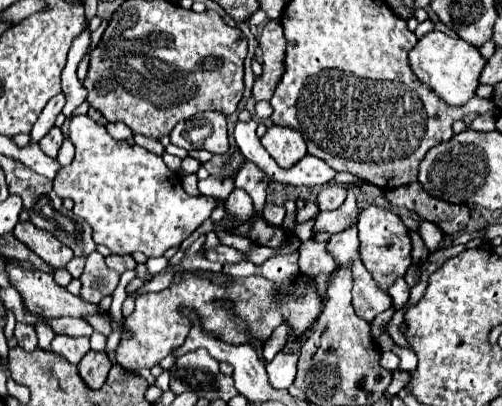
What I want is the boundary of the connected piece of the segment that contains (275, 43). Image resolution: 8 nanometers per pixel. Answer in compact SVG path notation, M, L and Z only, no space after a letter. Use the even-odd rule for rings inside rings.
M270 19L264 25L260 35L260 49L262 49L263 71L258 83L254 83L252 95L256 101L270 101L284 73L284 51L286 51L282 25L276 19Z

